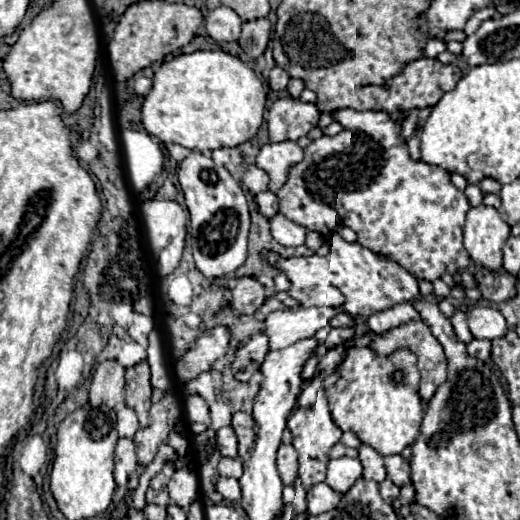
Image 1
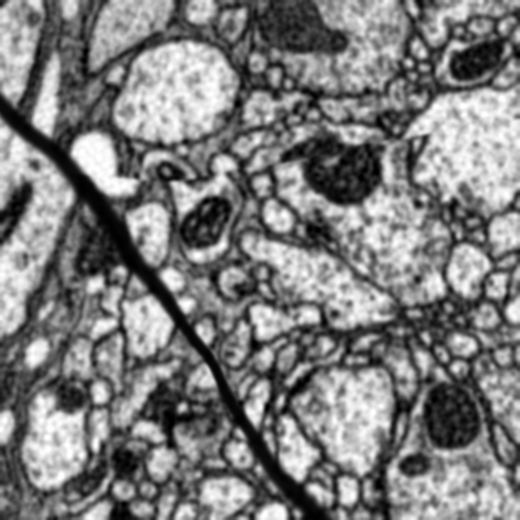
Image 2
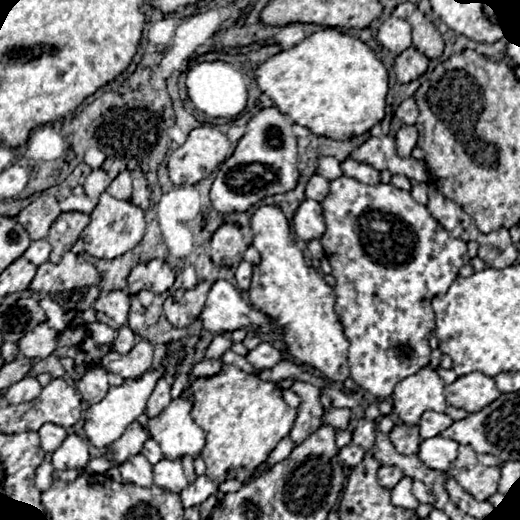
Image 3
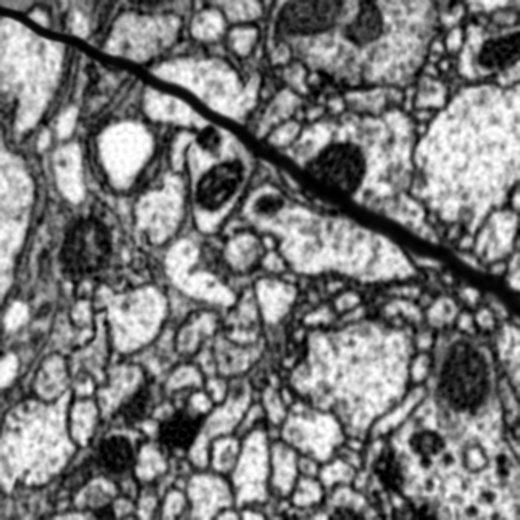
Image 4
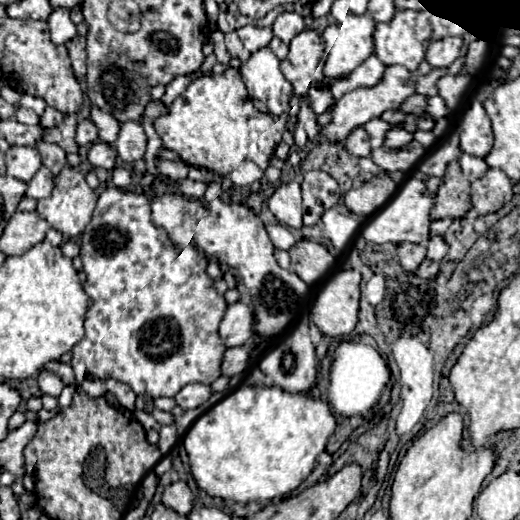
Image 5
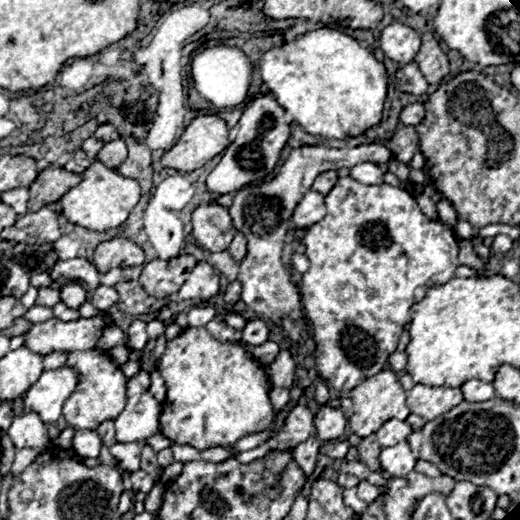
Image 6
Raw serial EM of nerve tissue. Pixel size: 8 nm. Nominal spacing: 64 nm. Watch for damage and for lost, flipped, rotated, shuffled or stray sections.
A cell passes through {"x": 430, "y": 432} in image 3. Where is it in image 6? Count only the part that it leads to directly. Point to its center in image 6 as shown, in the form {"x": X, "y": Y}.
{"x": 393, "y": 432}

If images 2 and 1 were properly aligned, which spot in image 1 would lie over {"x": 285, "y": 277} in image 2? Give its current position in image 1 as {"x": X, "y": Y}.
{"x": 302, "y": 283}

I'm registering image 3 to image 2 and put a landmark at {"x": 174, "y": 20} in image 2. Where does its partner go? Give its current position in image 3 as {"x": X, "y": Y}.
{"x": 372, "y": 25}

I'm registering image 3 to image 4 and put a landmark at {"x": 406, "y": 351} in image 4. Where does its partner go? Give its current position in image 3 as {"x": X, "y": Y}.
{"x": 287, "y": 428}

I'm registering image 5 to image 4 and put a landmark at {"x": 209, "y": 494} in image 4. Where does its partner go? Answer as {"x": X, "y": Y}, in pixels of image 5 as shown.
{"x": 397, "y": 44}

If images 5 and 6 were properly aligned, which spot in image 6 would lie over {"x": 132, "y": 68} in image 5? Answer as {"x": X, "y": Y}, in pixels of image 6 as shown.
{"x": 251, "y": 488}

